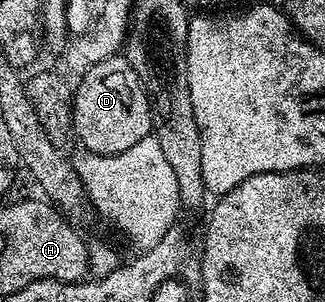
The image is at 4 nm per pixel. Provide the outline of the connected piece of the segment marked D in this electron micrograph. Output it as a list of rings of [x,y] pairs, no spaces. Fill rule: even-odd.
[[[120,53],[105,61],[92,63],[86,70],[80,77],[79,84],[74,84],[71,100],[71,126],[73,135],[79,138],[79,143],[83,146],[82,150],[93,155],[116,155],[126,147],[137,145],[137,141],[148,138],[153,131],[151,101],[140,85],[137,73],[129,65],[126,54]]]

